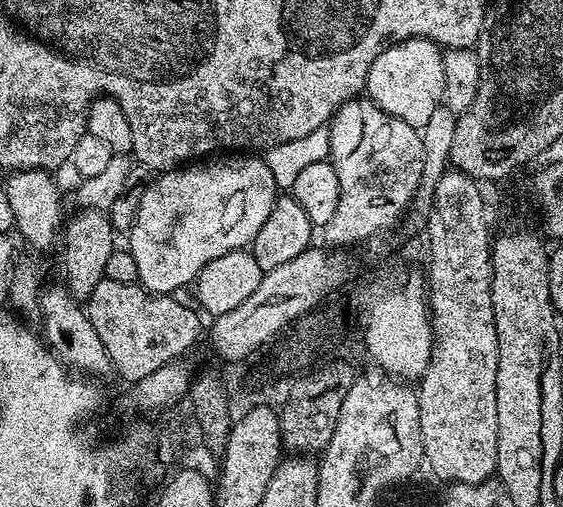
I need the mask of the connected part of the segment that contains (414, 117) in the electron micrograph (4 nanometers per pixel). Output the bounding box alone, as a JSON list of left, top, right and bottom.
[365,37,446,131]

